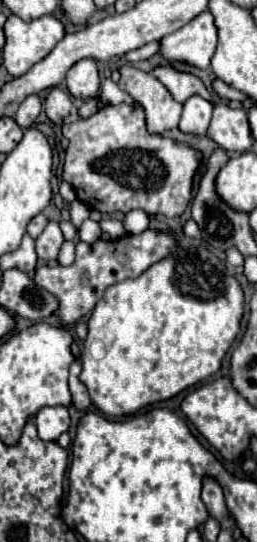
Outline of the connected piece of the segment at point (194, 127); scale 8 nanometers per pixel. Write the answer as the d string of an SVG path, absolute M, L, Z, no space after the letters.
M192 95L186 103L184 103L184 111L182 111L182 119L180 119L180 131L184 133L196 133L196 135L206 135L210 117L212 117L212 109L214 105L210 101L206 101L200 95Z

